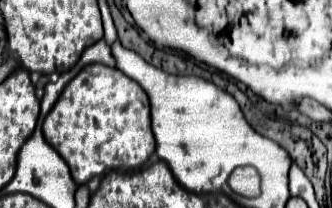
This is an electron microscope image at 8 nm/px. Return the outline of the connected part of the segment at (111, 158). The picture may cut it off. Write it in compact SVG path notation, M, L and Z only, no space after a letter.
M89 65L61 93L45 117L43 135L67 161L77 185L107 171L139 169L155 151L147 93L125 73L107 65Z

